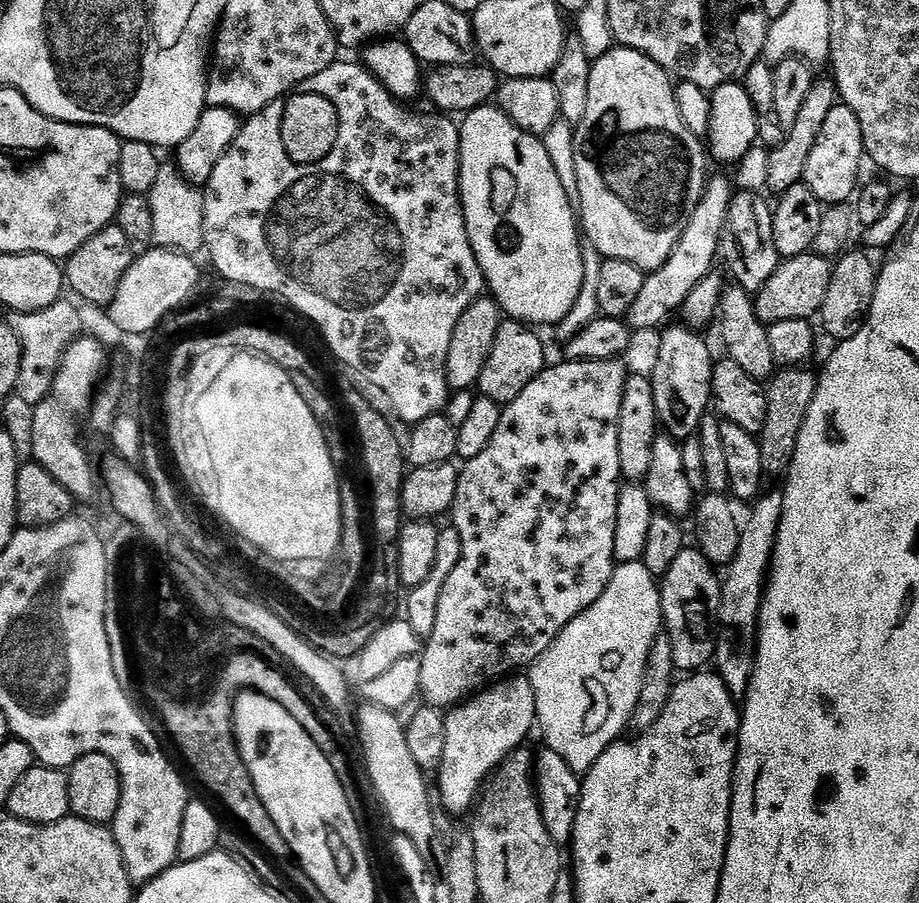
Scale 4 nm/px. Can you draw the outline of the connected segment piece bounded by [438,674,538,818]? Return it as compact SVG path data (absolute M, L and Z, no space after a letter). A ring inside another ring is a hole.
M524 674L509 675L503 682L493 683L455 705L444 720L446 742L438 769L438 800L448 813L460 818L463 812L473 811L488 777L510 753L527 741L524 739L531 734L532 728L534 732L537 727L532 681Z

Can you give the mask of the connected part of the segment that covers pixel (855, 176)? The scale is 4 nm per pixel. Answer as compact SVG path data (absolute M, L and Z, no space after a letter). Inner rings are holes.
M837 102L834 110L826 114L826 122L814 142L814 150L810 150L810 162L806 162L803 183L820 199L821 205L847 205L858 191L861 183L860 163L865 163L865 160L864 139L862 126L858 126L858 114L854 114L854 110L850 110L843 102Z

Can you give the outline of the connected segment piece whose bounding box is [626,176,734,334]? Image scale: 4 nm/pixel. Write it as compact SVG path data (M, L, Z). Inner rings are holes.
M716 176L707 181L704 185L704 193L700 195L700 200L694 206L694 210L688 215L688 225L682 230L682 234L678 238L678 242L674 246L674 250L670 254L670 258L659 268L653 272L647 273L642 282L642 291L638 294L634 306L630 306L626 323L633 333L648 332L651 328L659 329L661 326L669 323L668 316L672 316L683 309L686 298L690 298L690 290L694 290L694 286L698 286L702 282L702 278L706 278L714 270L712 264L718 260L720 251L720 235L722 234L722 226L726 220L726 210L730 206L734 195L734 184L731 179L728 180L724 176Z

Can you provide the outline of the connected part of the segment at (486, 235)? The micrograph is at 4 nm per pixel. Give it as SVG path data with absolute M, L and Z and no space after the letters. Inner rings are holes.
M485 106L476 108L463 117L460 124L460 201L464 207L466 230L472 243L474 254L478 258L478 266L484 275L484 282L491 299L500 305L501 313L505 317L521 321L529 326L536 324L559 325L570 312L584 281L584 248L582 247L582 232L578 227L578 212L574 207L573 197L566 194L562 186L562 178L558 178L558 170L554 170L554 162L550 162L550 154L546 154L546 146L539 136L532 136L523 132L505 112L499 107Z

